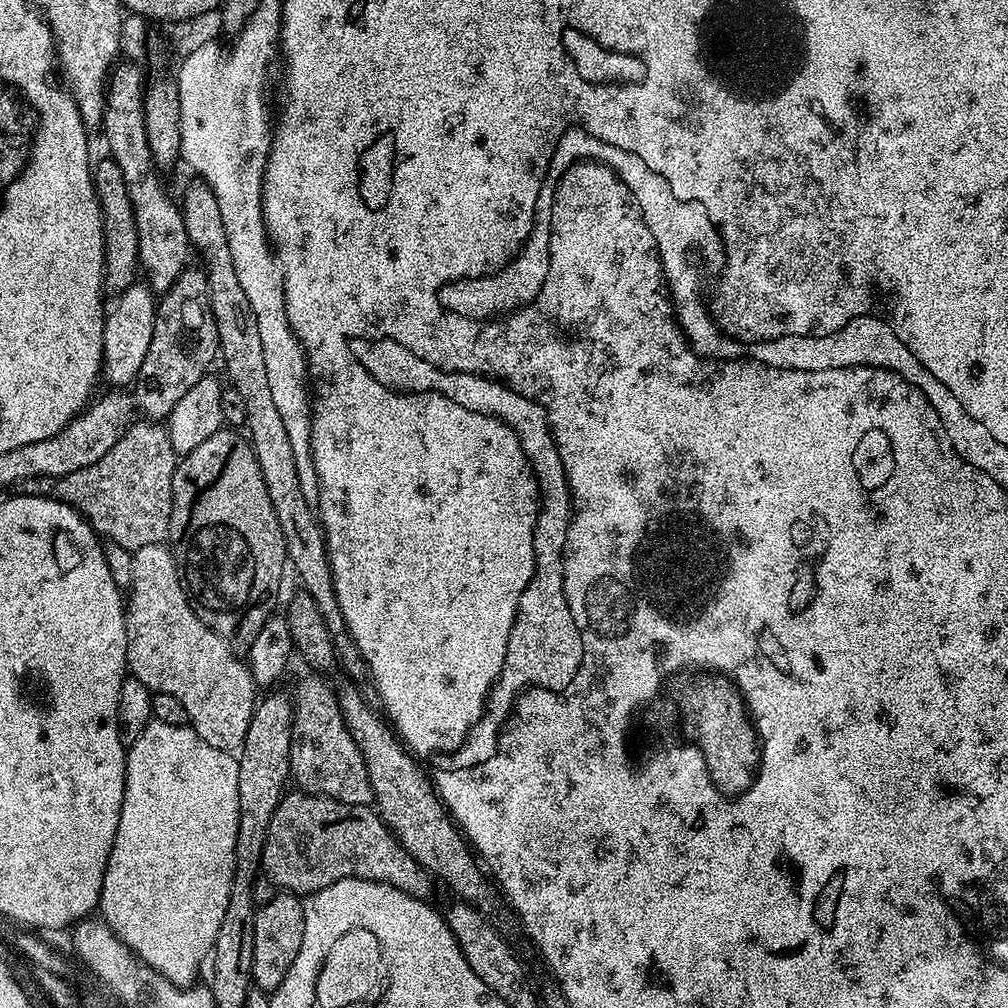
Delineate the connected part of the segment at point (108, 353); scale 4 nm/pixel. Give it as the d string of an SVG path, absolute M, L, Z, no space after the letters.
M147 283L131 284L119 293L116 305L104 317L104 362L103 379L108 379L112 386L128 386L135 381L138 370L142 370L142 361L146 350L150 350L150 338L154 334L156 305L154 293Z

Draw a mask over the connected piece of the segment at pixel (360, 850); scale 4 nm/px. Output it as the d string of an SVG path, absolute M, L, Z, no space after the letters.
M303 790L289 791L274 810L266 834L262 872L272 879L277 889L301 898L310 897L334 882L355 876L359 880L389 884L408 896L418 897L419 900L428 900L431 897L432 884L434 885L430 873L400 845L399 840L392 835L392 829L381 820L375 807L367 804L343 804L329 796L314 796Z

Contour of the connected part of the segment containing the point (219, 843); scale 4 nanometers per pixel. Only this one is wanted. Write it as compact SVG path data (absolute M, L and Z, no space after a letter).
M155 718L144 727L142 734L135 737L127 745L124 762L124 797L122 798L122 814L118 818L118 834L114 838L114 846L110 850L110 858L106 866L106 874L102 882L102 894L98 905L99 915L117 938L125 944L144 964L148 964L158 974L162 974L172 984L188 986L193 983L200 963L205 963L216 943L218 926L222 926L222 914L226 914L226 906L230 902L230 886L236 869L236 839L240 825L238 810L238 766L239 759L231 752L218 750L218 746L210 746L210 742L202 742L191 726L170 726L166 722L158 722Z

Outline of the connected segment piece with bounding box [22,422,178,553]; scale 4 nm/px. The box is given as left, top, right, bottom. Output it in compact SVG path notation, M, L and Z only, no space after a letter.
M143 423L129 424L122 438L118 438L118 442L114 442L98 462L53 481L50 478L25 480L23 491L51 496L70 505L88 521L97 536L107 543L117 543L131 553L142 546L167 541L178 454L163 423Z

